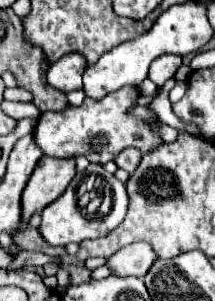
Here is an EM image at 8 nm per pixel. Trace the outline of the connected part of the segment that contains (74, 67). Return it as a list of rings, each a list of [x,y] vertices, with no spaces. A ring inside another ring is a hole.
[[[67,54],[63,58],[59,58],[55,64],[49,66],[47,70],[47,82],[57,88],[59,92],[73,92],[79,90],[81,84],[81,74],[87,68],[87,64],[83,62],[81,54]]]

